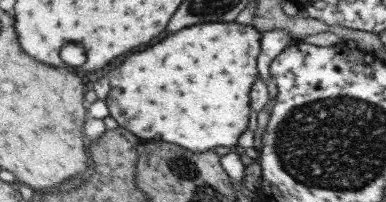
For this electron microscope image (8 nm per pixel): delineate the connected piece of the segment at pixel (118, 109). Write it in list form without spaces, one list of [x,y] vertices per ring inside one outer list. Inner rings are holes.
[[[202,23],[178,33],[168,35],[160,43],[130,55],[110,71],[110,91],[105,97],[109,116],[120,127],[128,127],[136,137],[160,139],[166,143],[176,143],[188,151],[202,153],[215,147],[237,149],[242,132],[248,128],[250,119],[250,87],[258,77],[256,59],[261,51],[259,31],[252,25],[228,23]]]

